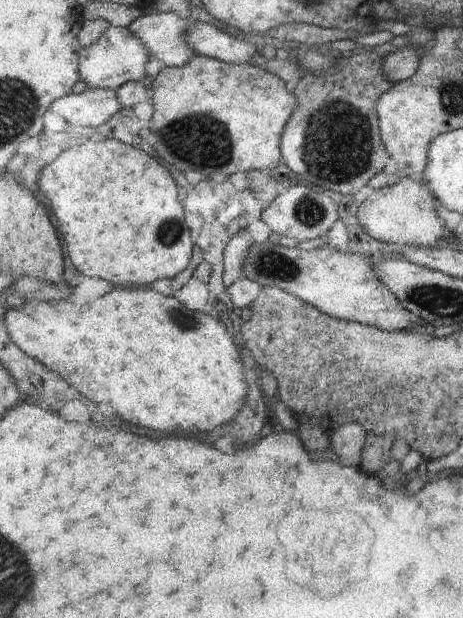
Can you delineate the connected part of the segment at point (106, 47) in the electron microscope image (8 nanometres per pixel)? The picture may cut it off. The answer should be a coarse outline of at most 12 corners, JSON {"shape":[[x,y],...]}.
{"shape":[[111,26],[82,49],[80,80],[116,92],[143,81],[146,46]]}

